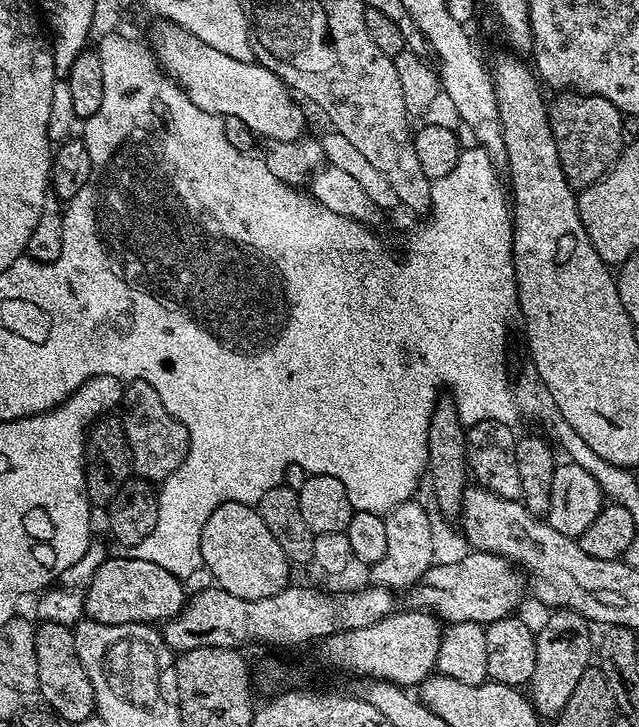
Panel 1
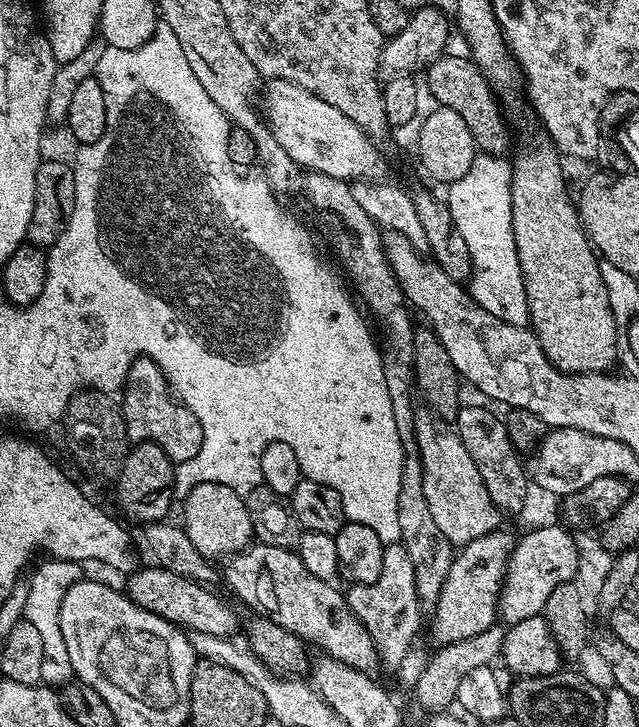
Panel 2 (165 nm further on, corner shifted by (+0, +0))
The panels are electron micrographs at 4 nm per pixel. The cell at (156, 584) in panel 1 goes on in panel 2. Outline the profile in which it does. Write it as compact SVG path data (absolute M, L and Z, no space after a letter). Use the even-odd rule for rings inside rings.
M159 566L151 567L137 567L136 571L127 577L126 594L137 606L150 610L167 620L169 624L174 624L189 633L201 632L221 638L232 638L237 635L236 616L232 613L231 606L218 593L212 592L216 590L190 578L182 578L182 574L174 574Z

